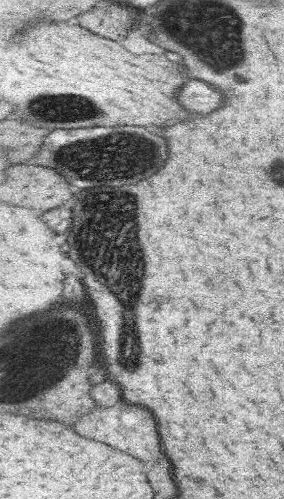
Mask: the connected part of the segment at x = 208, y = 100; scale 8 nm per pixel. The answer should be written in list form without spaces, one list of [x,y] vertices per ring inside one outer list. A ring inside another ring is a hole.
[[[190,80],[188,86],[182,88],[182,106],[186,106],[190,112],[204,114],[220,108],[222,104],[224,104],[222,92],[218,92],[216,88],[202,80]]]

